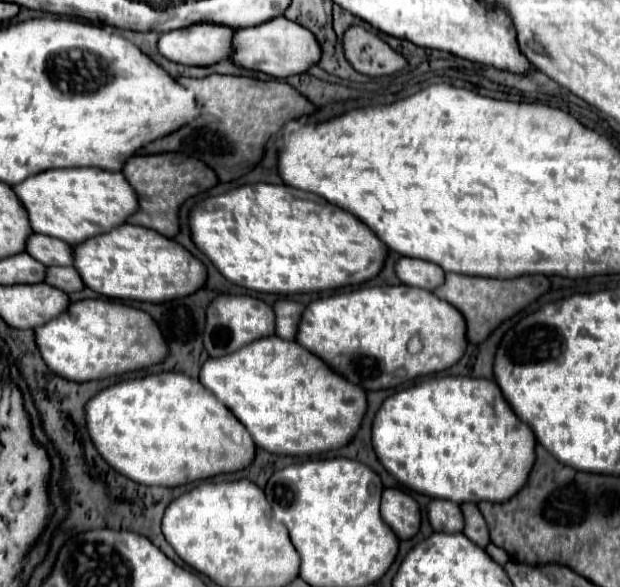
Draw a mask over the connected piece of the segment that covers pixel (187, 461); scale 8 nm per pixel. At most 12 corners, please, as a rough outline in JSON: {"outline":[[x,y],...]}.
{"outline":[[183,373],[97,391],[97,453],[143,485],[251,463],[247,429]]}

